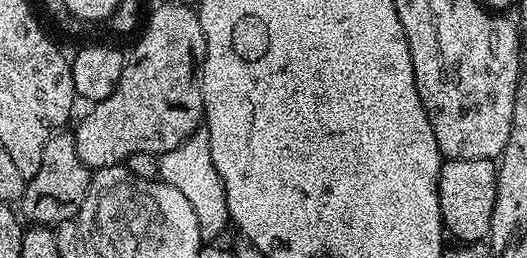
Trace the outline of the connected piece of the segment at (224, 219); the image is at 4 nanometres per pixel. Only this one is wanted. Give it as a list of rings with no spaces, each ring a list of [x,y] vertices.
[[[204,130],[192,133],[183,144],[176,146],[176,150],[168,150],[158,156],[158,179],[180,190],[180,194],[184,194],[188,206],[192,206],[192,214],[196,214],[196,222],[200,226],[203,241],[217,241],[214,239],[226,227],[228,229],[231,227],[232,221],[224,182],[216,170],[216,162],[212,162],[210,135]]]

